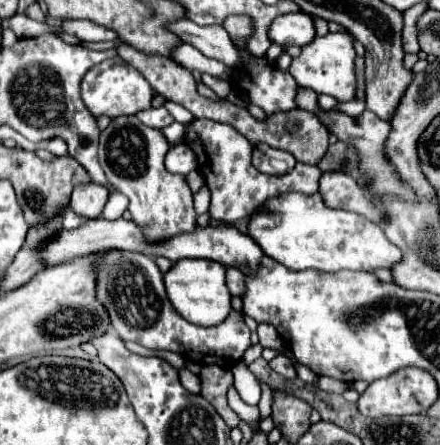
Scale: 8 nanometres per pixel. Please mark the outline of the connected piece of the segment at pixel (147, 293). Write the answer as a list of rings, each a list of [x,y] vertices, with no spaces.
[[[105,251],[95,253],[95,257],[101,269],[97,299],[107,307],[111,325],[123,341],[135,341],[153,351],[175,351],[199,365],[221,365],[225,369],[239,363],[249,349],[251,331],[243,323],[243,315],[237,311],[231,311],[231,315],[215,327],[197,327],[175,313],[165,293],[163,275],[151,257],[133,251]]]

